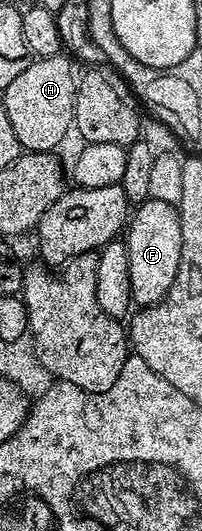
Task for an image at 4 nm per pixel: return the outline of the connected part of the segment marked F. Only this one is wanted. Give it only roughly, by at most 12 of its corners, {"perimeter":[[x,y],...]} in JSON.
{"perimeter":[[139,202],[126,225],[133,306],[157,305],[182,259],[179,208]]}

